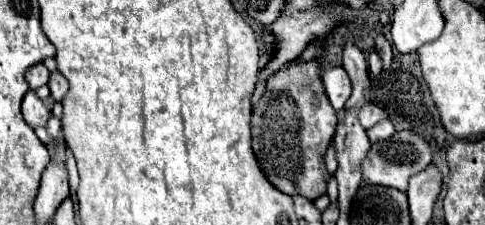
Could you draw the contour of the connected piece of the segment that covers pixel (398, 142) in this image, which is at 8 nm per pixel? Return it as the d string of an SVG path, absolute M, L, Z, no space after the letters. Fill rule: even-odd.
M397 131L393 137L385 141L373 143L371 151L367 153L365 161L361 163L361 175L365 185L383 185L395 187L399 191L407 189L407 181L411 175L423 171L431 163L431 147L429 143L413 131Z

